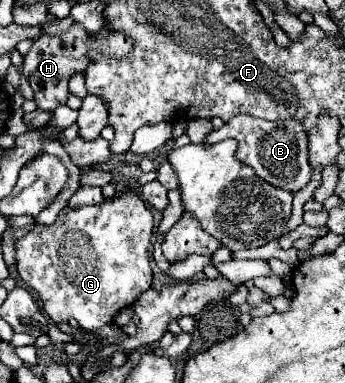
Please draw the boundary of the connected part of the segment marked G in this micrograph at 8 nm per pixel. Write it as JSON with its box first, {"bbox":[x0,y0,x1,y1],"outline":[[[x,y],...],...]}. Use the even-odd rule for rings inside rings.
{"bbox":[16,191,154,331],"outline":[[[128,191],[112,201],[80,209],[62,209],[52,225],[34,223],[32,231],[16,241],[16,269],[24,283],[38,291],[44,311],[56,323],[76,319],[86,331],[96,331],[110,325],[118,311],[130,307],[140,293],[150,289],[152,269],[148,261],[148,245],[152,237],[154,219],[138,193]]]}

